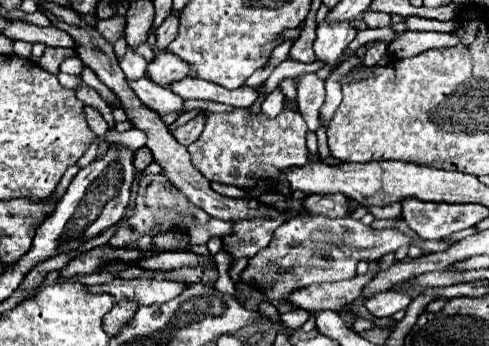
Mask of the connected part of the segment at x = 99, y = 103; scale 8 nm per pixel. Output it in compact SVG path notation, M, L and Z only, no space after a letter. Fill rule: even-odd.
M81 86L79 90L77 90L77 98L81 100L81 102L85 102L85 104L89 104L89 106L93 106L93 108L97 108L101 114L103 114L103 118L107 120L107 124L109 126L113 126L115 124L115 120L111 118L111 108L107 106L107 102L93 90L93 88L89 88L89 86Z

